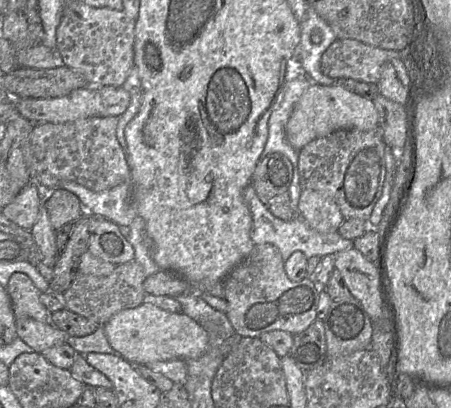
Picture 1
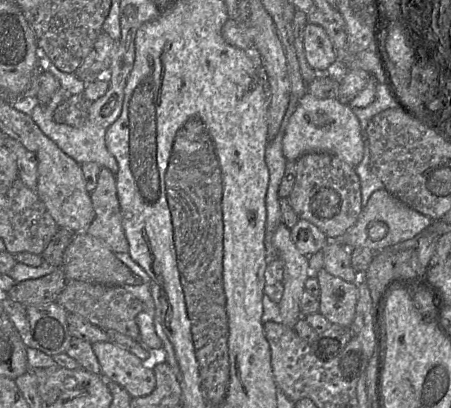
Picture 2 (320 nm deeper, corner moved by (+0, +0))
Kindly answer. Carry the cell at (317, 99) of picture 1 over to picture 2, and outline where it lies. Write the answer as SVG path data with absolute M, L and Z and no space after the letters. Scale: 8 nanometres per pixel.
M305 93L289 119L282 140L282 151L286 160L293 161L305 153L326 152L356 167L364 155L359 119L351 107L341 103L337 98L319 99Z

